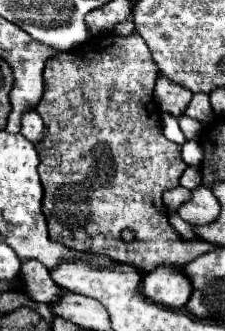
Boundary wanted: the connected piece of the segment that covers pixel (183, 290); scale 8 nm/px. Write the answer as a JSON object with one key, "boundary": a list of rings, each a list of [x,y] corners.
{"boundary":[[[158,265],[144,275],[144,295],[164,307],[180,309],[192,295],[192,283],[182,267]]]}

